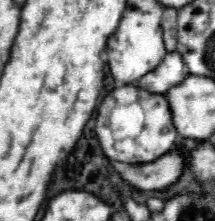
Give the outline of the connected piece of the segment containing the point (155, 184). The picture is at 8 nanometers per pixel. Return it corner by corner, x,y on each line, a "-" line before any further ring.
178,148
172,150
170,154
154,160
152,164
142,164
142,166
132,166
132,164
122,164
122,162
110,162
112,170
126,180
130,186
140,188
140,190
162,190
170,184
175,184
184,171
184,153
178,152

